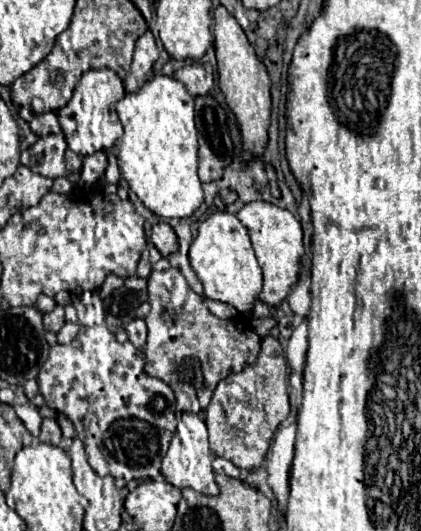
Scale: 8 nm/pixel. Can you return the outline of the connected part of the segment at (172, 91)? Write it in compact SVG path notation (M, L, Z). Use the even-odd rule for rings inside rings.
M154 76L136 94L126 94L116 106L118 118L124 126L124 134L118 140L118 166L128 186L150 208L162 218L188 218L192 216L202 200L202 182L198 178L198 138L194 126L194 98L186 92L184 84L170 76Z

